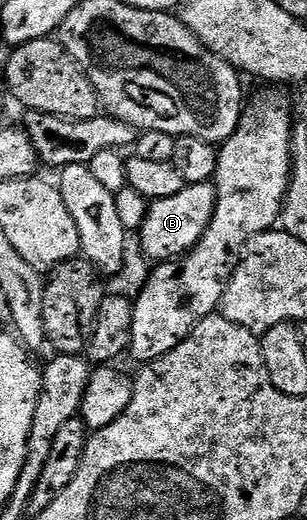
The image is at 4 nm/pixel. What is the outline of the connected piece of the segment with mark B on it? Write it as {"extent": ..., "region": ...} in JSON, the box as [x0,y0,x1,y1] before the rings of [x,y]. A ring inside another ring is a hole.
{"extent":[137,183,215,261],"region":[[[188,183],[174,197],[156,199],[148,206],[147,216],[137,230],[139,243],[151,261],[166,261],[191,251],[197,241],[209,229],[209,221],[215,212],[215,185],[209,183]]]}

